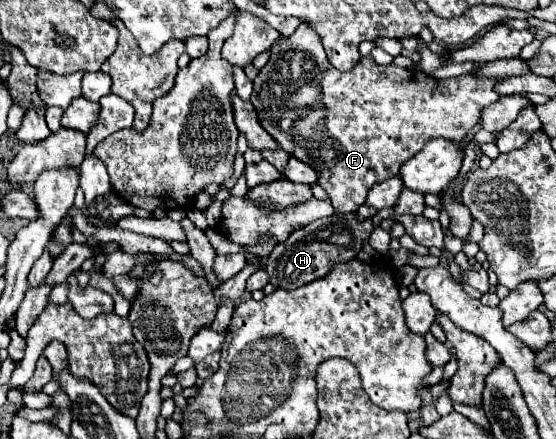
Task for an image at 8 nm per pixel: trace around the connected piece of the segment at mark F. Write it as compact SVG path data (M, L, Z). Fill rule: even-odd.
M300 25L294 35L282 37L272 47L270 61L254 79L250 101L258 111L262 127L270 131L286 153L314 167L320 175L318 185L328 191L334 209L338 213L348 213L364 205L366 193L374 183L398 175L400 167L414 157L428 139L444 137L460 143L462 137L480 121L482 109L500 99L494 93L496 81L498 79L480 79L474 75L434 79L422 71L398 67L394 63L380 67L372 57L364 57L352 71L340 73L328 63L316 33L308 25Z

